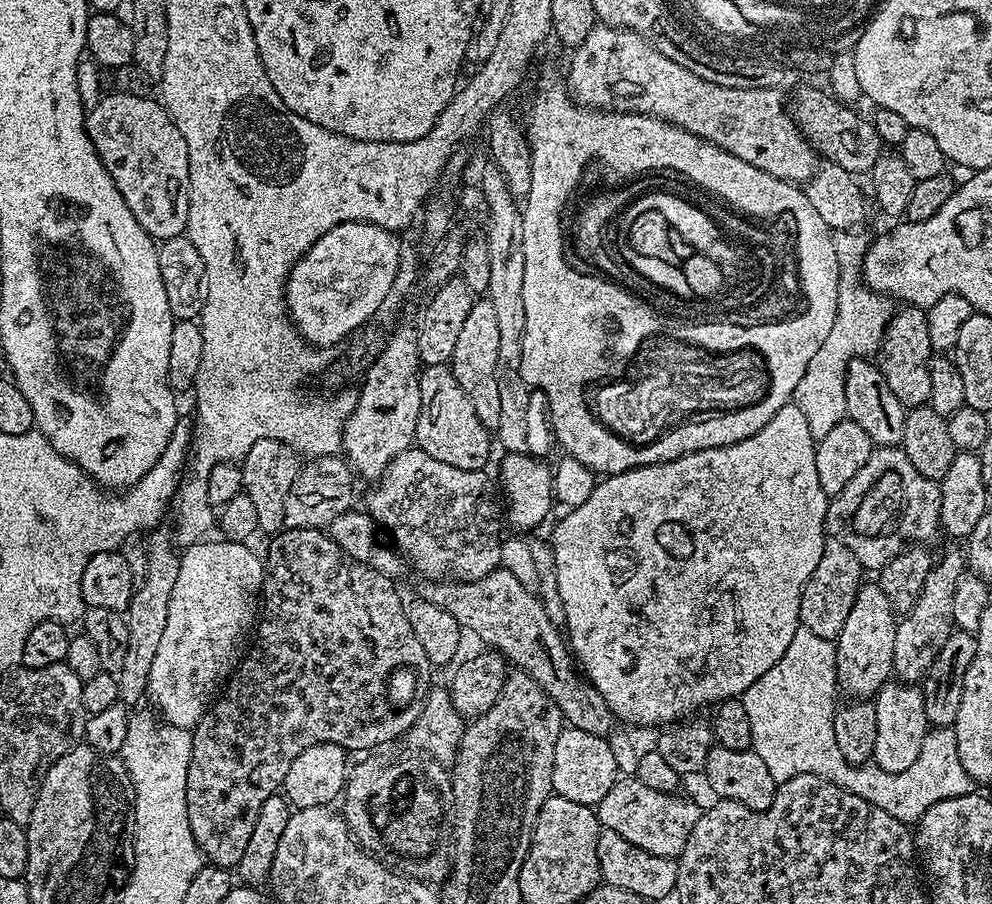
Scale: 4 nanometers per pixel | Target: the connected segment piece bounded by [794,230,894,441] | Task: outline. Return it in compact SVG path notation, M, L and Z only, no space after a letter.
M844 230L835 237L834 247L838 254L840 270L838 273L838 302L836 303L836 317L834 326L830 326L830 334L826 342L810 358L810 366L806 366L806 374L802 374L802 382L798 382L794 403L802 410L806 423L810 426L810 434L817 441L840 420L846 416L846 394L844 380L848 377L848 364L851 360L872 358L880 351L880 344L884 340L884 328L892 319L894 311L889 297L872 291L862 279L864 256L868 252L868 244L862 237L856 236L855 231Z

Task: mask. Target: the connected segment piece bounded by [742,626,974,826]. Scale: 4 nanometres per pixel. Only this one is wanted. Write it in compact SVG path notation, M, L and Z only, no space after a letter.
M802 626L797 628L790 646L786 646L786 654L744 691L742 699L746 714L750 714L751 751L766 762L766 770L776 781L783 782L798 774L821 776L850 794L858 794L858 798L866 798L866 802L886 810L886 814L894 814L894 818L909 826L915 825L934 802L973 791L974 781L966 774L962 758L958 758L955 727L932 728L926 742L922 742L918 762L907 770L891 772L847 764L838 742L834 742L832 699L836 692L838 696L835 643L810 634Z

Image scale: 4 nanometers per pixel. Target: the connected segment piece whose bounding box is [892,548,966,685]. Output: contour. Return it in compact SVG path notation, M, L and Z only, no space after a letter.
M952 548L942 553L926 574L926 583L914 606L899 617L892 634L892 670L897 681L911 685L923 681L930 662L934 662L942 646L946 646L946 638L954 631L954 586L958 586L958 578L964 571L966 560L961 549L959 552Z

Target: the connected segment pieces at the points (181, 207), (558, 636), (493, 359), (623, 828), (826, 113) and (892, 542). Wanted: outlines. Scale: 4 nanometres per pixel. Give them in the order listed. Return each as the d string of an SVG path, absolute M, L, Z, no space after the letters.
M113 90L101 95L97 105L86 112L88 137L92 140L102 166L106 166L110 178L114 178L114 186L118 186L122 198L126 198L130 214L138 218L138 226L142 226L142 230L146 230L146 234L150 234L153 240L163 242L185 235L188 227L190 158L186 154L186 138L182 138L182 130L178 130L168 109L159 99L151 100L148 96L140 95L136 92L120 93Z
M503 566L477 580L440 578L429 584L432 585L422 592L423 599L446 609L465 633L473 632L484 643L481 645L499 652L513 669L530 674L530 678L546 690L571 727L602 737L613 731L610 706L596 688L578 675L561 629L548 617L539 595L529 585L518 582L518 578Z
M487 298L477 299L470 306L462 330L458 334L458 343L454 346L454 354L450 367L454 378L458 378L458 386L470 398L470 406L474 406L474 414L478 414L478 422L490 430L498 426L498 417L502 411L498 394L498 321L494 305Z
M620 778L606 794L606 798L595 805L594 811L600 819L601 828L622 834L626 842L634 842L634 846L639 846L650 854L678 858L702 811L701 805L680 795L676 792L650 790L650 786L642 786L642 782L635 778Z
M800 88L796 92L794 119L804 139L811 144L817 155L829 164L842 166L842 170L853 174L871 173L874 162L882 154L878 130L874 130L867 115L859 116L847 103L824 92L820 88Z
M873 447L870 458L866 458L866 466L850 478L846 490L842 490L828 501L828 513L824 519L826 532L831 539L842 542L842 546L858 558L861 569L878 570L897 552L903 552L906 546L915 545L917 542L928 542L935 532L941 531L940 527L940 486L930 478L922 478L910 458L906 458L903 448Z

